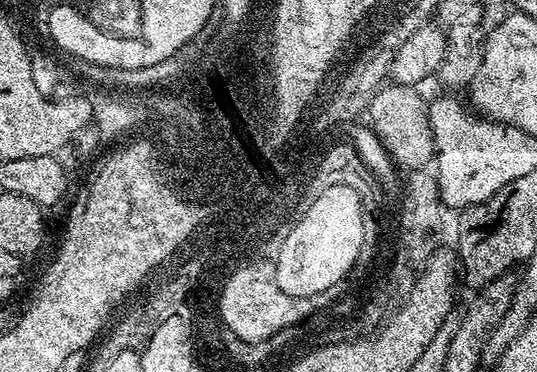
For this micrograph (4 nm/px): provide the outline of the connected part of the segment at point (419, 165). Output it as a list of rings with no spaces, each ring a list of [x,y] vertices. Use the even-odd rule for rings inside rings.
[[[397,82],[385,83],[374,92],[367,111],[367,127],[378,137],[396,168],[404,168],[410,164],[413,171],[418,171],[427,169],[434,160],[436,147],[428,118],[429,101],[424,100],[420,90],[419,87]]]

